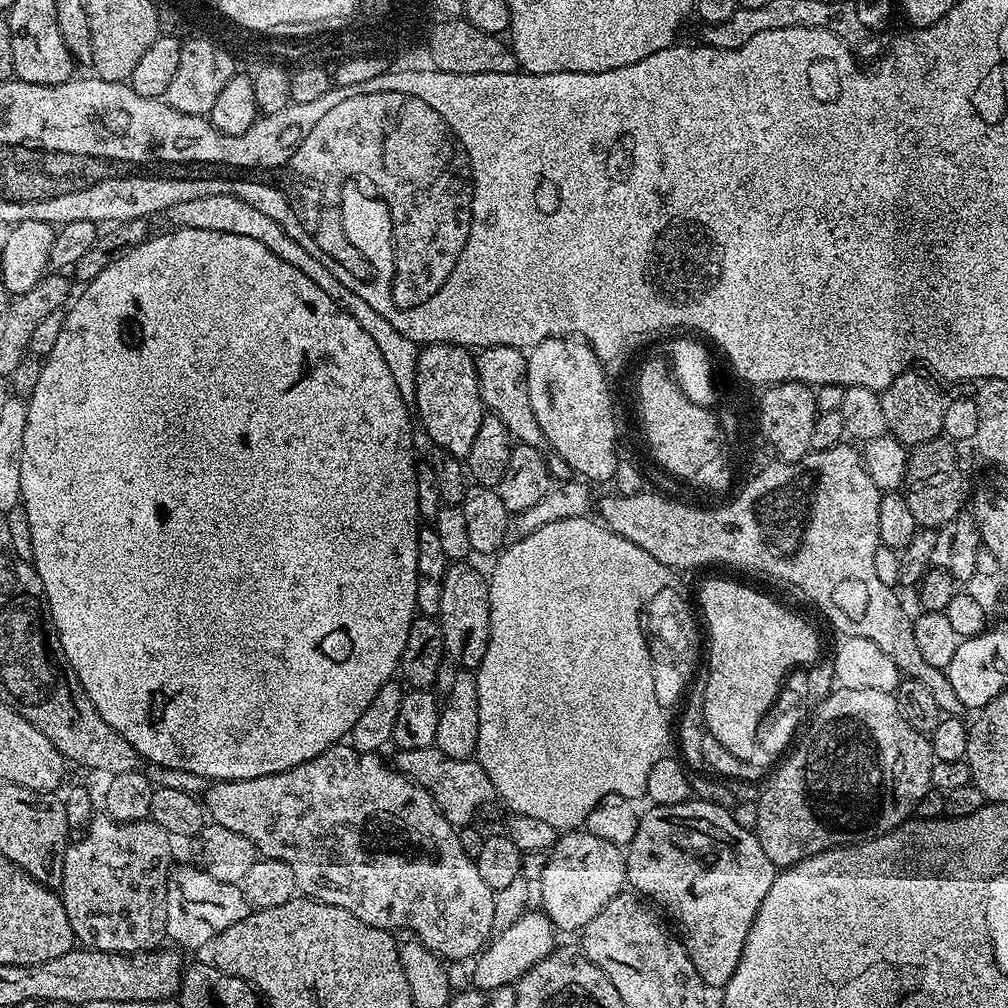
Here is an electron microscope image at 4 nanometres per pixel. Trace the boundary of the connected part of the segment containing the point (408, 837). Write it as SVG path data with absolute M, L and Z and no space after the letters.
M338 742L330 746L322 754L310 758L310 762L302 762L302 766L294 766L290 770L282 770L278 774L266 774L258 778L245 780L218 780L209 783L207 792L202 797L202 803L207 819L218 826L226 826L226 830L234 830L234 834L242 834L242 838L249 840L255 846L261 857L278 862L286 862L290 870L294 870L296 887L307 899L320 900L330 906L338 906L342 910L350 910L354 918L366 922L375 928L397 930L405 928L408 933L420 941L440 960L468 960L480 956L486 945L493 939L495 920L495 896L482 874L478 874L475 859L467 856L459 842L457 825L450 823L440 813L432 795L422 786L409 780L403 772L396 771L391 763L383 760L383 755L375 752L359 752L347 742Z

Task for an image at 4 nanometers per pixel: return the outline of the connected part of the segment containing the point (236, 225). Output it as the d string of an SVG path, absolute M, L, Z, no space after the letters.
M214 194L213 196L194 198L190 202L174 202L174 206L166 206L166 210L157 212L154 220L155 223L160 223L159 227L164 230L197 228L198 230L218 230L226 234L242 234L242 238L254 238L254 242L262 242L262 246L266 246L266 250L278 254L278 258L282 258L282 262L290 262L290 266L302 270L302 274L306 274L306 278L310 278L310 282L322 286L322 290L326 290L326 294L330 294L333 302L346 314L350 314L350 318L354 318L354 322L358 322L358 326L362 326L362 330L366 330L366 334L370 334L370 338L378 345L378 351L382 353L390 375L398 386L398 394L402 394L402 398L408 405L415 405L416 371L420 357L420 348L417 344L410 338L406 338L406 334L398 334L398 330L394 330L394 326L390 326L390 322L386 322L386 318L382 314L378 314L378 310L374 310L369 304L362 302L362 298L358 298L358 294L354 294L354 290L346 290L346 286L342 286L342 282L338 282L338 278L334 278L334 274L330 274L330 270L326 270L326 266L322 266L322 262L317 262L313 256L306 254L306 250L302 250L302 246L298 246L298 242L294 242L294 238L290 238L290 234L286 234L286 230L282 230L282 226L278 226L278 222L274 222L274 218L266 218L266 214L262 214L262 210L254 210L254 206L250 206L250 202L242 202L242 198Z

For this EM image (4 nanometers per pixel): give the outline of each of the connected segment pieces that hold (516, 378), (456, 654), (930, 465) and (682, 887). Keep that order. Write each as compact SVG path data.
M490 346L479 349L476 356L476 373L480 397L485 409L497 416L506 426L516 444L525 444L543 449L546 441L542 434L542 426L538 418L534 418L534 406L530 406L530 390L528 389L528 358L519 348L510 346Z
M452 562L444 570L442 582L442 602L438 619L444 650L447 659L460 670L475 670L480 667L482 658L490 642L490 598L488 597L489 577L484 576L472 562Z
M937 438L917 444L908 452L908 468L905 470L902 494L921 529L940 530L943 524L951 525L961 515L960 507L963 504L965 507L964 472L952 448L955 448L953 441Z
M697 798L674 806L658 804L649 809L639 817L637 832L626 847L627 883L633 893L649 901L657 900L680 919L681 926L688 931L688 957L694 962L694 970L698 970L698 978L702 978L705 989L722 990L734 970L738 970L742 946L762 900L770 894L770 886L774 886L778 869L766 858L766 850L762 850L755 831L737 824L729 809Z

